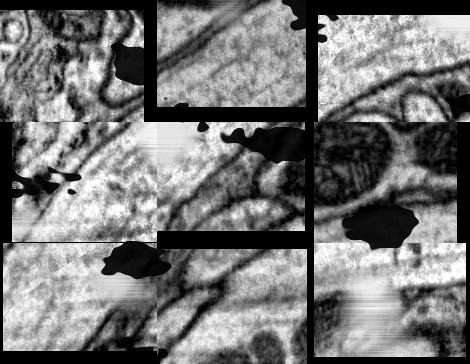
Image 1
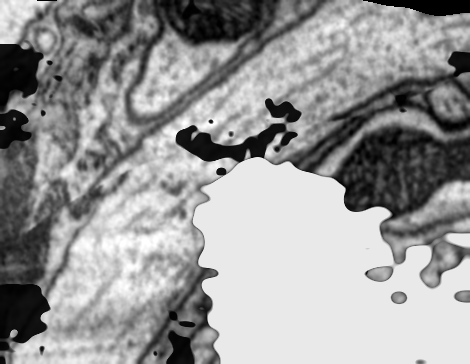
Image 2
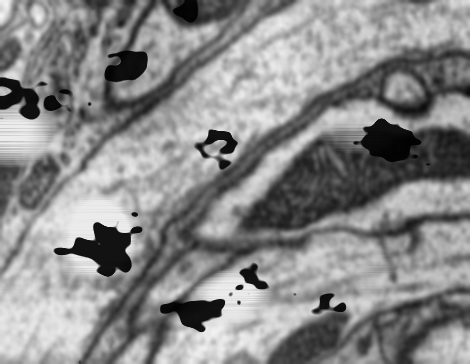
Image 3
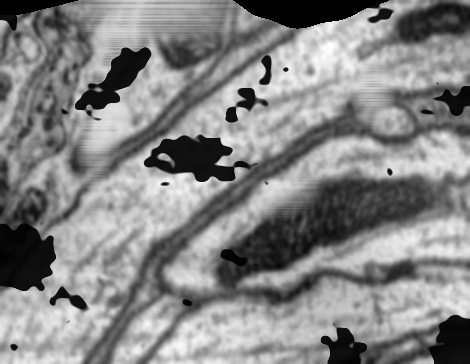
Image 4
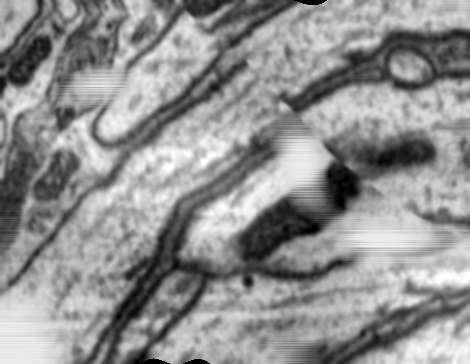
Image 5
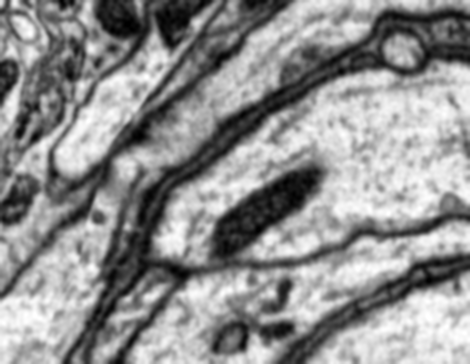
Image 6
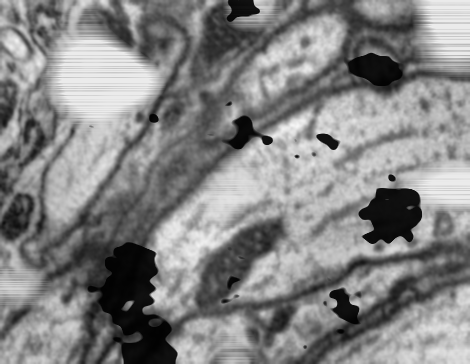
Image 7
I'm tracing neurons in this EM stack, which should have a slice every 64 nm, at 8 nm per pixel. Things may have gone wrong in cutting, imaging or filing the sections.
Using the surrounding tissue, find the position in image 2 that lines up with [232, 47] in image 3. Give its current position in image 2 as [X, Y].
[242, 69]

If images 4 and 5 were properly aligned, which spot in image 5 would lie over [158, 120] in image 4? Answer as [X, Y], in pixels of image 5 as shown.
[196, 82]

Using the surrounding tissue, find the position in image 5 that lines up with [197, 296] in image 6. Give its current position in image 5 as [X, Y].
[209, 311]

